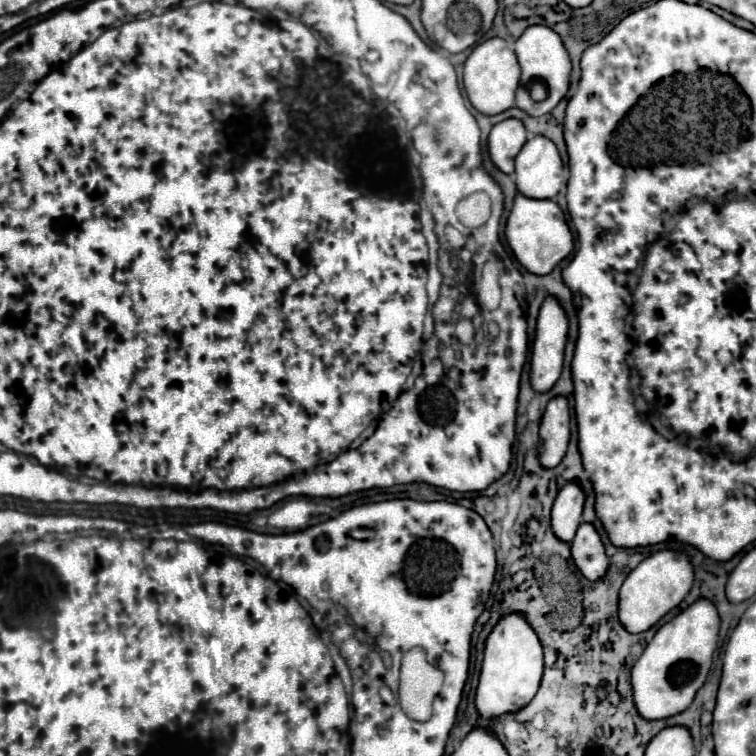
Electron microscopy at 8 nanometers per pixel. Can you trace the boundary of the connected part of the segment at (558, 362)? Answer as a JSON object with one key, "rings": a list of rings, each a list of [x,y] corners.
{"rings":[[[548,296],[540,308],[538,322],[536,322],[536,334],[532,342],[532,358],[530,358],[530,384],[536,392],[544,394],[548,392],[562,372],[564,362],[564,346],[566,346],[566,334],[568,334],[568,320],[564,310],[560,308],[558,300]]]}

